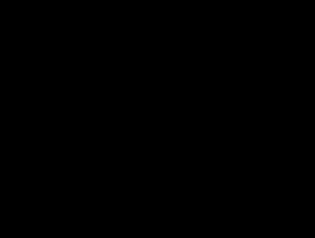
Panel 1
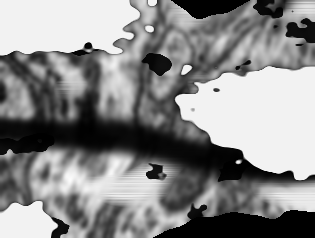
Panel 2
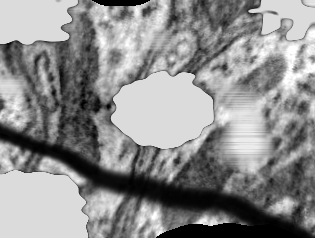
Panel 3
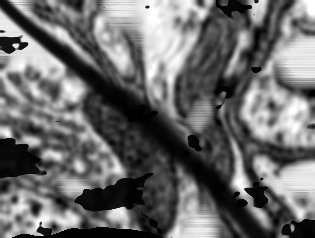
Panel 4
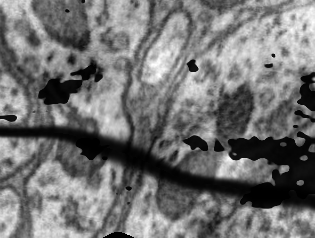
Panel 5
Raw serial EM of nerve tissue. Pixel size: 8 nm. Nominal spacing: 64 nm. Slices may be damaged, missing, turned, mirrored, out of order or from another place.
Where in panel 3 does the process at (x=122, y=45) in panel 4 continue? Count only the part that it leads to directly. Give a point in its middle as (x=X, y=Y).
(x=180, y=49)

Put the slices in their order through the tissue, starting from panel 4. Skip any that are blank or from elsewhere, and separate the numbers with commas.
4, 3, 2, 5

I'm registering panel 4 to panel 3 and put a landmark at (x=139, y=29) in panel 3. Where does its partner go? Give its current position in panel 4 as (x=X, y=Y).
(x=163, y=5)

